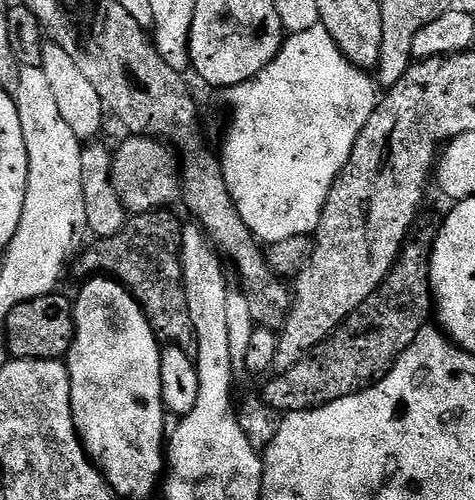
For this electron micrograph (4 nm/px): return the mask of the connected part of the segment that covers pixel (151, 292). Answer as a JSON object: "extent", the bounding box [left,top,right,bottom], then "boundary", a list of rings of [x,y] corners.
{"extent":[75,210,197,354],"boundary":[[[158,210],[145,212],[142,216],[130,215],[122,232],[93,242],[97,244],[91,245],[85,253],[82,251],[76,257],[75,265],[82,272],[82,277],[92,278],[104,274],[118,280],[145,311],[147,322],[158,341],[166,345],[174,344],[193,354],[197,351],[197,335],[191,322],[191,310],[181,269],[183,224],[171,213],[169,210]]]}

